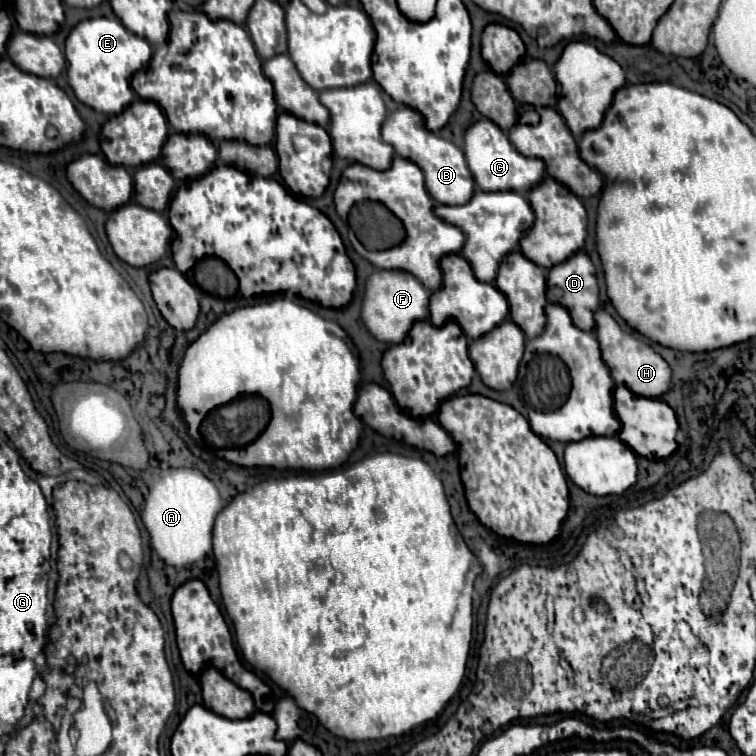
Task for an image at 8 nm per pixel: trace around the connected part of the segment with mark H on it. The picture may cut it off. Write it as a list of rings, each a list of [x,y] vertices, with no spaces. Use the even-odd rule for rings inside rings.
[[[603,308],[597,310],[595,336],[601,344],[601,356],[605,358],[605,364],[609,366],[615,384],[629,386],[629,390],[633,390],[633,394],[645,396],[645,398],[661,398],[661,394],[669,392],[669,388],[671,388],[671,366],[649,344],[641,342],[639,338],[635,338],[629,332],[623,332],[621,326],[615,322],[615,318],[609,312],[605,312]]]

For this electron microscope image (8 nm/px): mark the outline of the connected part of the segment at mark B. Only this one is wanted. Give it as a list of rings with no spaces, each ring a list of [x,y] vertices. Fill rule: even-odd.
[[[407,106],[395,110],[393,114],[389,114],[389,118],[385,118],[381,134],[385,142],[389,142],[401,158],[409,158],[411,162],[417,162],[417,166],[421,166],[425,174],[425,188],[435,198],[435,202],[449,206],[469,202],[469,198],[475,192],[475,180],[467,168],[462,148],[443,138],[439,132],[429,132],[425,128],[425,118],[417,110]]]

